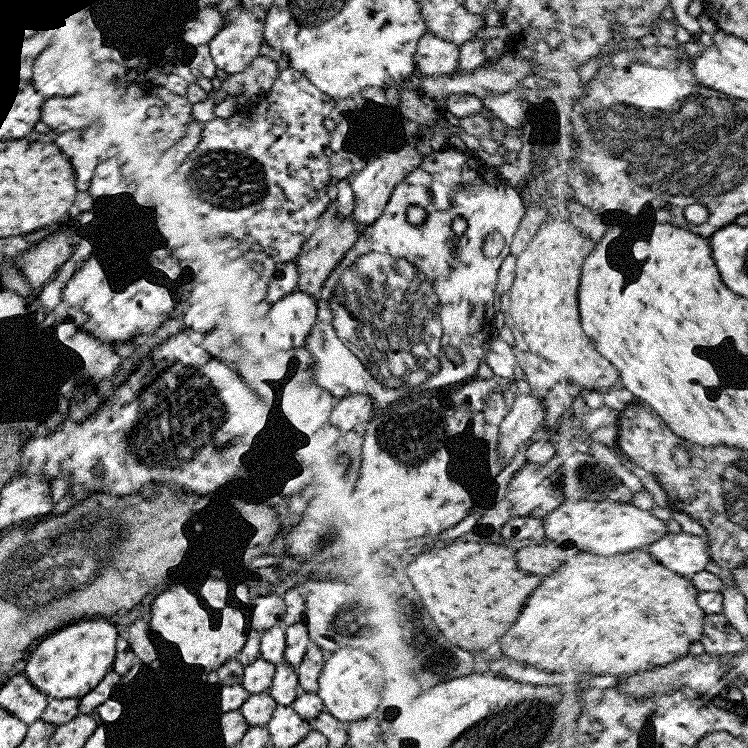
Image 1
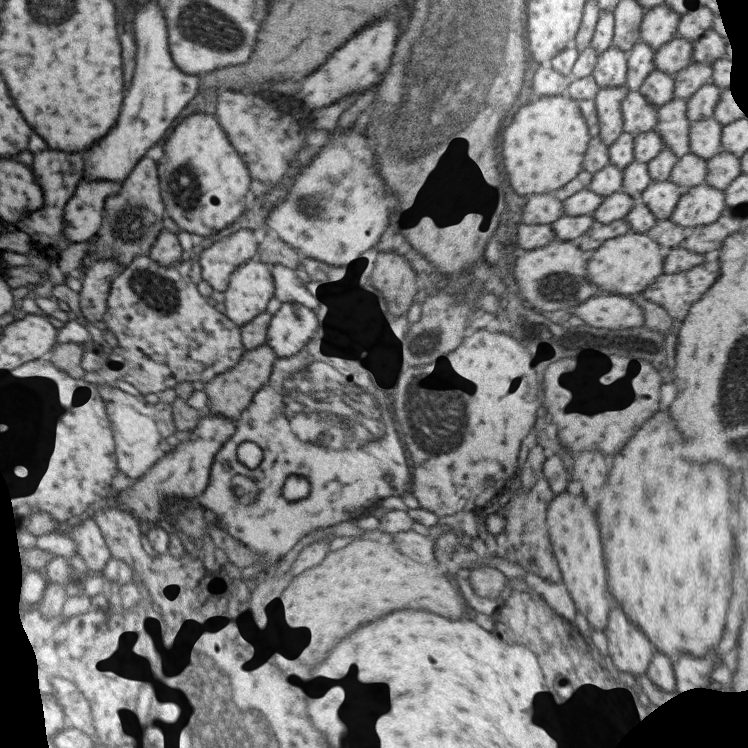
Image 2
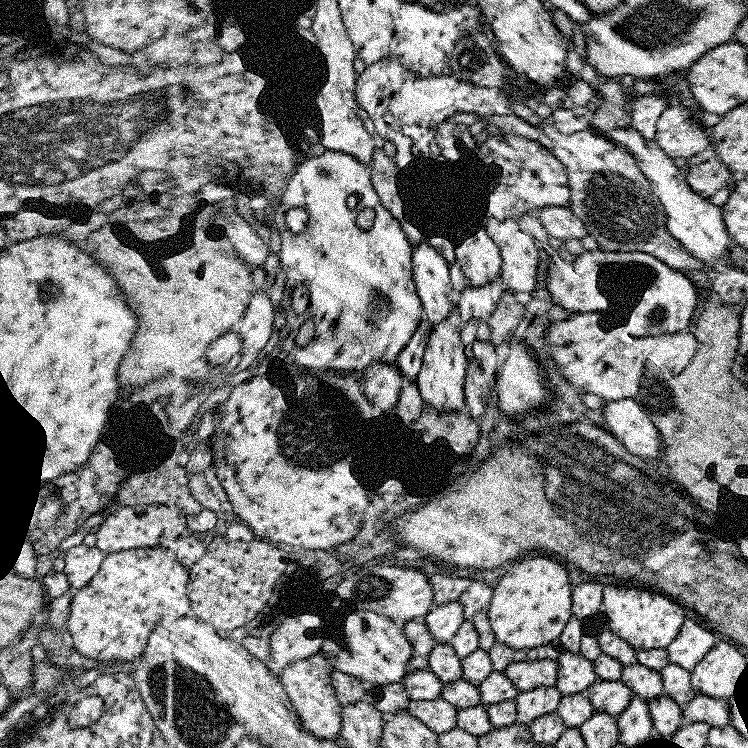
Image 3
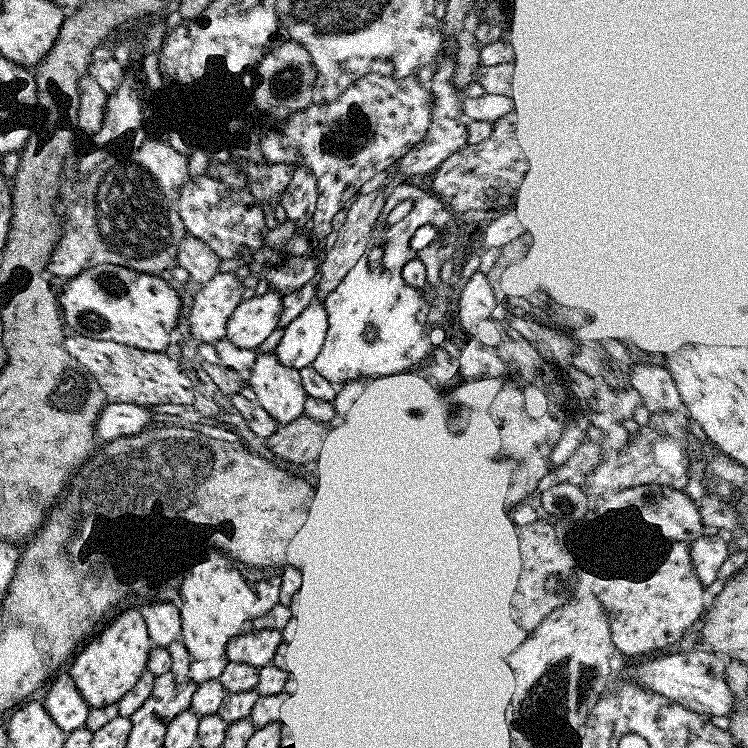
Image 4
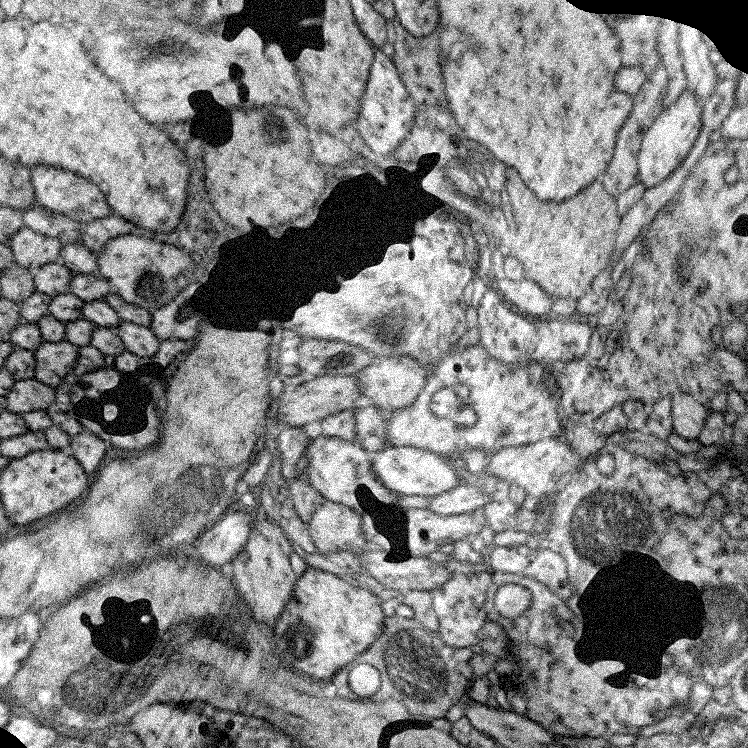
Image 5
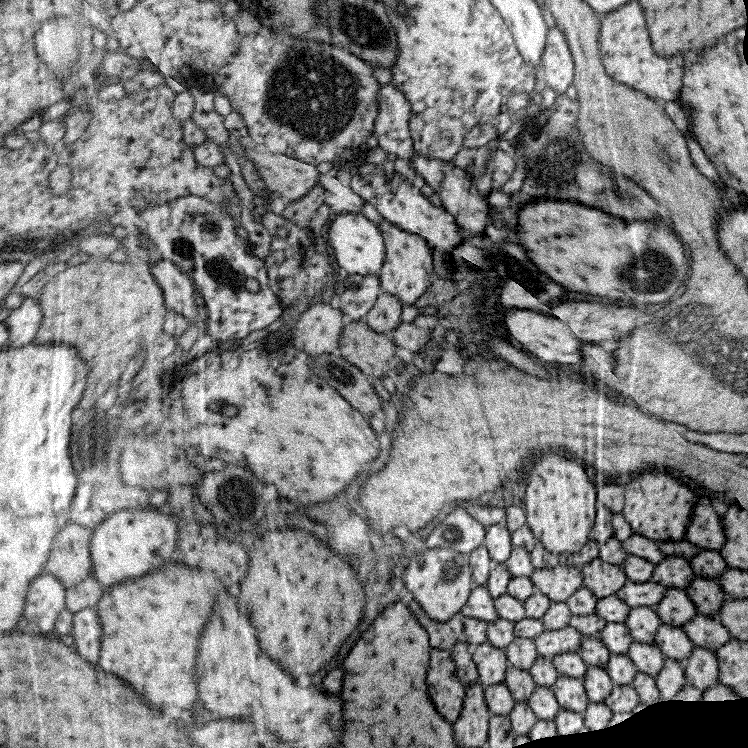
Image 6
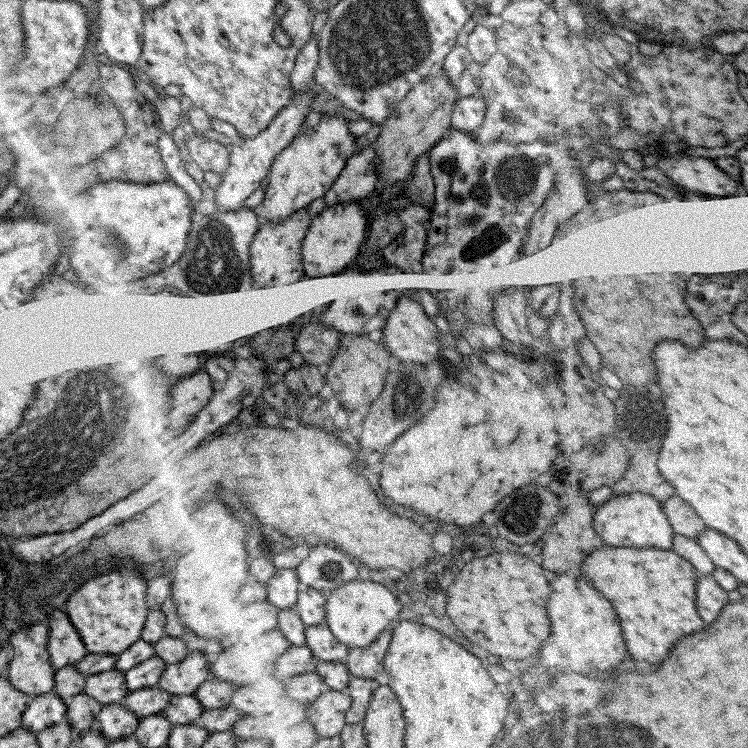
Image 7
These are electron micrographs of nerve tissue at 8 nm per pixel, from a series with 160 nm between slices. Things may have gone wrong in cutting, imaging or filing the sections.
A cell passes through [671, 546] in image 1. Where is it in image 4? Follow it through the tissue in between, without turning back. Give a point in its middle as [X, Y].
[710, 552]

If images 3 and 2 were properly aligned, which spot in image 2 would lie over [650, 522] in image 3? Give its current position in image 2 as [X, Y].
[457, 38]

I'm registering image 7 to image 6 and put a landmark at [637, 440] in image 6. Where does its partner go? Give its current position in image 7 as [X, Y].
[118, 555]

